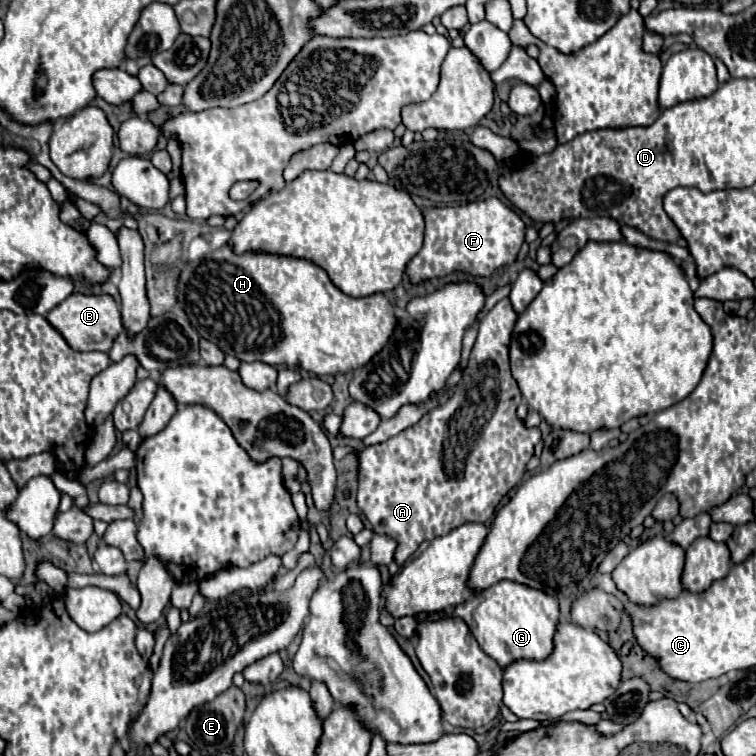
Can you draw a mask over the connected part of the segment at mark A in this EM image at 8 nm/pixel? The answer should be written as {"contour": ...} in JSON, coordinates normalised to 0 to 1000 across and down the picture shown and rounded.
{"contour":[[[673,394],[657,399],[634,429],[634,442],[626,455],[620,481],[607,505],[610,516],[602,516],[586,537],[575,537],[552,561],[536,566],[512,585],[483,590],[472,598],[472,669],[499,706],[509,706],[525,717],[520,735],[525,749],[533,749],[562,714],[589,709],[615,690],[649,688],[657,667],[679,643],[689,638],[697,622],[705,593],[716,582],[716,569],[697,566],[681,548],[684,537],[689,534],[689,516],[673,489],[673,450],[681,423],[684,415],[679,413]]]}

